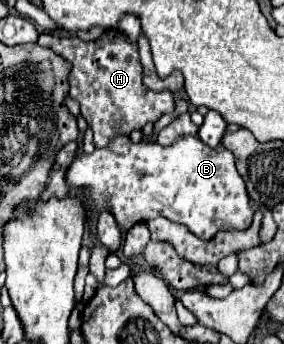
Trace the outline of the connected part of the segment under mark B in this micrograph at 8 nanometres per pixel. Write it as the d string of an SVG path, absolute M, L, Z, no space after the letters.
M197 135L178 138L166 147L144 140L132 144L128 136L118 136L106 148L96 148L92 154L76 154L68 168L68 186L90 188L94 210L102 212L106 206L126 230L138 222L164 216L172 222L182 222L198 238L210 240L220 230L248 228L254 214L232 152L212 149Z

